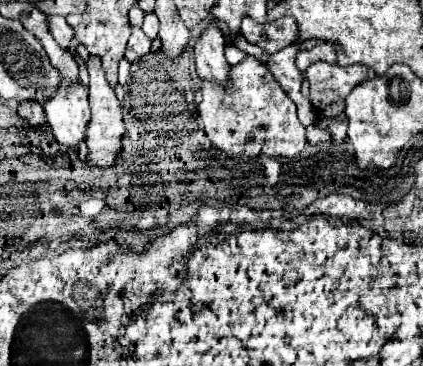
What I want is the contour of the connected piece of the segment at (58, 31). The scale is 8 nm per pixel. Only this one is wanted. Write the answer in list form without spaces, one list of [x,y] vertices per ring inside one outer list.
[[[48,16],[48,24],[50,24],[50,32],[54,36],[54,40],[62,46],[62,48],[70,48],[72,46],[72,38],[74,38],[74,30],[70,28],[70,24],[66,22],[66,18],[62,16]]]

